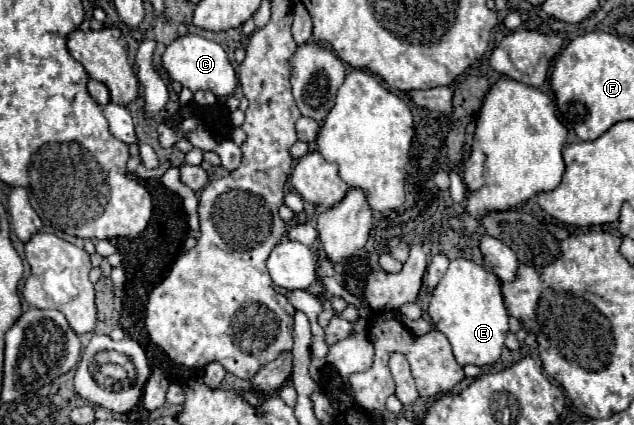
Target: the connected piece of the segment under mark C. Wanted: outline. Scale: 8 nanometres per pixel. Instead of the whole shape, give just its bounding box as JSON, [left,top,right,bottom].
[162,34,238,98]

